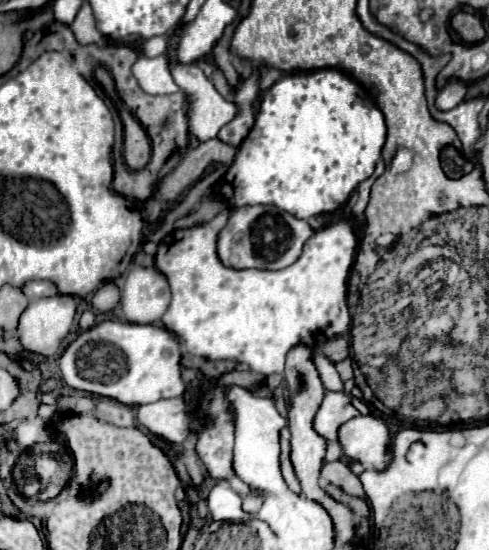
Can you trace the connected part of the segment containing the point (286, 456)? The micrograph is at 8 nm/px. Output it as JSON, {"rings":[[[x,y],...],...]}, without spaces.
{"rings":[[[284,429],[284,431],[280,433],[280,439],[282,439],[282,446],[280,446],[281,472],[289,489],[292,489],[294,493],[301,493],[301,486],[300,483],[298,483],[293,465],[290,460],[290,439],[286,439],[286,435],[290,435],[290,431],[286,431],[286,429]]]}

